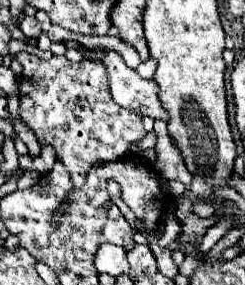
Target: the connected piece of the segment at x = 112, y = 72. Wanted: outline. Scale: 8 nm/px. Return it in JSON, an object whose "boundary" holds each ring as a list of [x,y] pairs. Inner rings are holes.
{"boundary":[[[80,46],[80,48],[86,60],[96,60],[106,66],[110,94],[120,106],[168,122],[168,114],[164,112],[158,100],[158,86],[154,80],[140,78],[138,72],[134,68],[128,68],[122,56],[114,50],[86,48],[86,46]]]}

